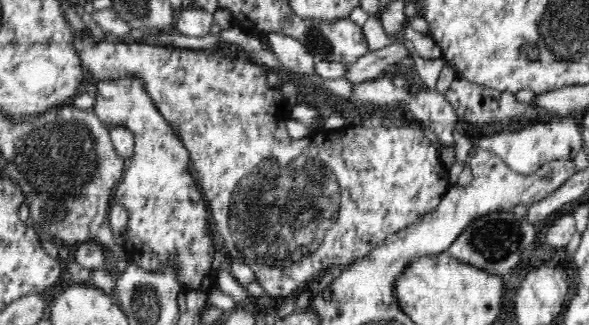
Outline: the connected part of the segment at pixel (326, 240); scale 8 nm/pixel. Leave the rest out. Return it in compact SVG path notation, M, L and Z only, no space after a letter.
M87 27L89 35L76 35L74 45L76 52L79 53L80 61L83 66L89 69L89 75L98 80L140 80L145 93L148 93L152 104L162 114L162 117L170 124L173 132L178 136L181 144L189 151L191 167L198 173L204 175L202 179L203 195L206 195L206 203L210 209L210 223L214 229L214 234L225 244L225 251L231 255L234 261L245 263L252 268L257 282L264 288L266 299L270 297L280 303L292 291L296 291L302 283L312 281L314 275L322 273L322 269L331 270L336 263L338 265L349 266L353 261L363 259L368 253L374 251L376 247L384 243L388 237L398 234L404 229L415 224L421 217L434 211L440 200L446 195L448 188L452 185L448 178L447 166L440 160L439 150L430 143L420 127L414 123L395 127L350 127L350 129L322 129L308 136L306 139L298 140L300 143L300 153L298 145L293 140L286 129L287 120L290 118L290 111L293 104L287 102L279 87L272 87L267 82L267 69L253 63L242 63L232 57L216 57L208 55L204 51L192 51L192 49L173 47L152 47L152 42L148 45L140 45L136 41L124 42L114 37L107 37L95 42L92 38L91 30Z

